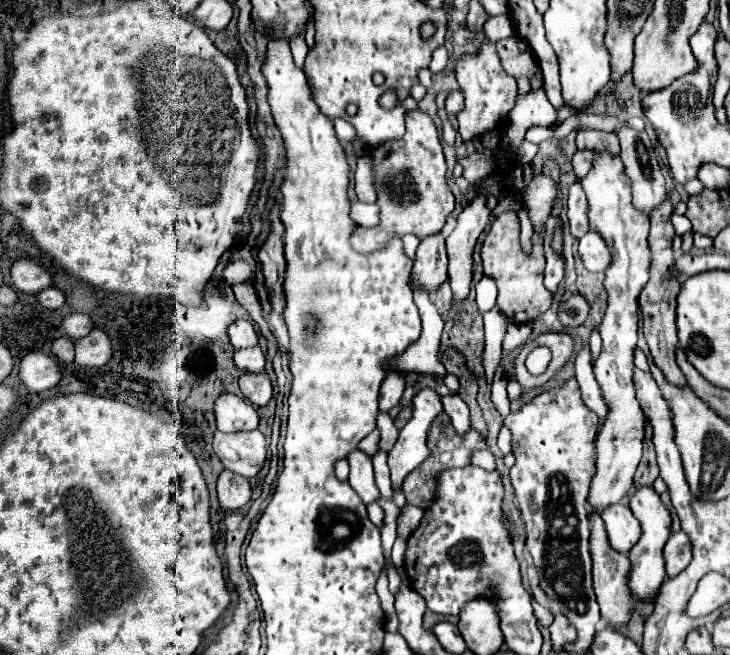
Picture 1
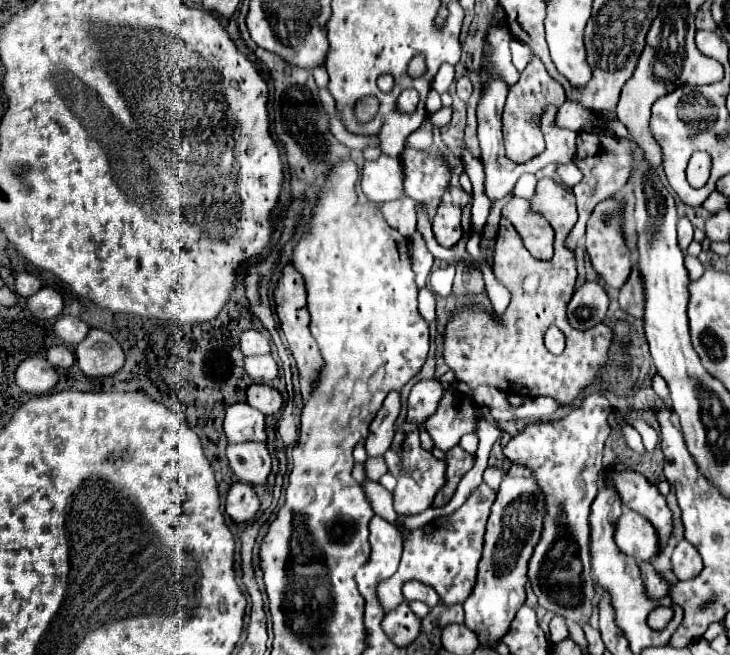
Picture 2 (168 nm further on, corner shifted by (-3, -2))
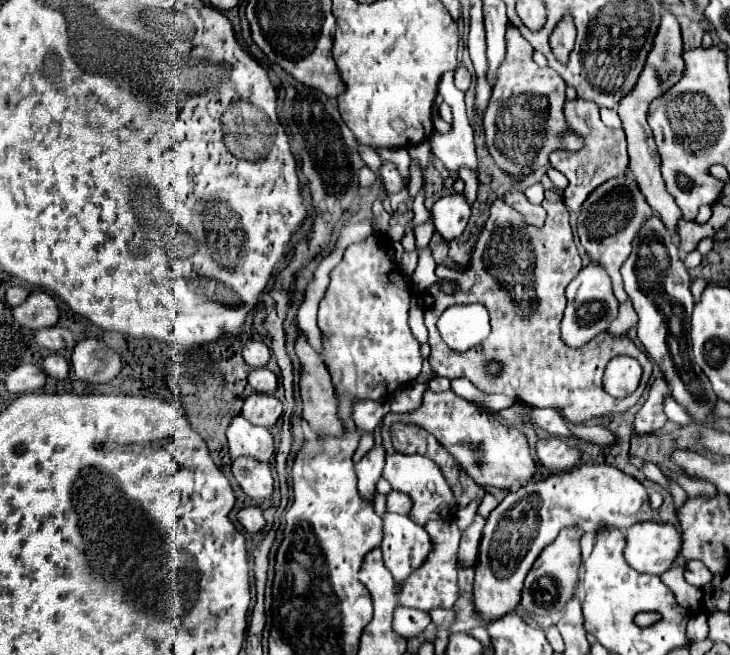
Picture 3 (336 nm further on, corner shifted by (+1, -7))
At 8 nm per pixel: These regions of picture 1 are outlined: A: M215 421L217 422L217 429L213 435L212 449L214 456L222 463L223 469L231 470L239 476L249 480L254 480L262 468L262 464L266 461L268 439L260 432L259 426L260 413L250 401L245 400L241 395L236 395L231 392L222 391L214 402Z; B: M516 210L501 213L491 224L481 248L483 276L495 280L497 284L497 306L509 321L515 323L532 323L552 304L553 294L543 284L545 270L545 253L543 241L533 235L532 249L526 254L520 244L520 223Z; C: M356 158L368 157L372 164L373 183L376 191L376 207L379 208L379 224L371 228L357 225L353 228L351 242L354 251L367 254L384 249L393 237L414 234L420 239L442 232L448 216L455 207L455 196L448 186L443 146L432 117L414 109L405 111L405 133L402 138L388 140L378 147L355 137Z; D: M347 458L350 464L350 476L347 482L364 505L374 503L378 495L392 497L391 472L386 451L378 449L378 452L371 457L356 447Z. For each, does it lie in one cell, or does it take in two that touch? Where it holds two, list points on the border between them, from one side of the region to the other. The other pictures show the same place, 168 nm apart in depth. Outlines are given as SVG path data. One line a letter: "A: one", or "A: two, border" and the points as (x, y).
A: two, border (216, 429), (227, 432), (256, 429)
B: one
C: one
D: two, border (371, 457), (374, 483), (380, 494)

